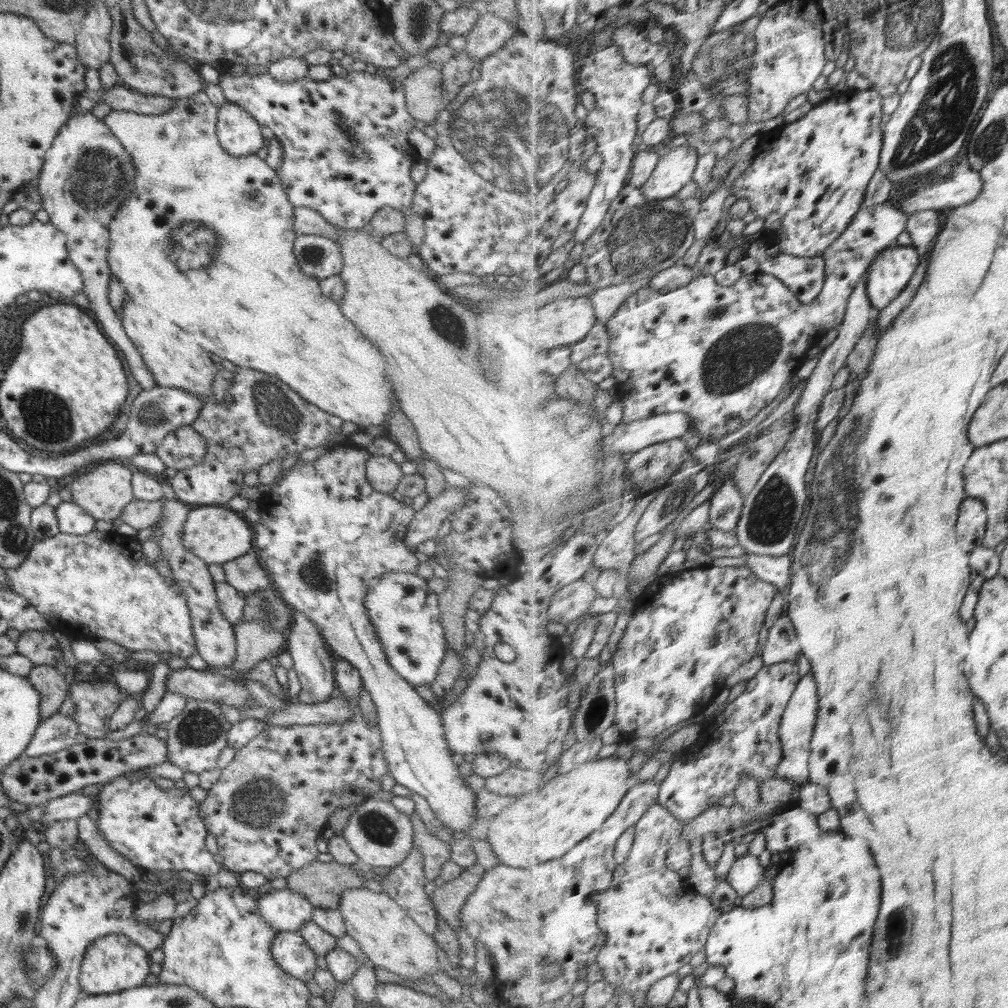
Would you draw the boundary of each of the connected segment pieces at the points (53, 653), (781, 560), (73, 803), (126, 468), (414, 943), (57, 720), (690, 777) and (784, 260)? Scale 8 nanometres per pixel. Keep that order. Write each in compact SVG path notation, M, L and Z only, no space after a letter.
M24 632L16 646L17 653L26 656L36 666L54 666L63 661L61 646L52 632Z
M748 552L744 557L747 560L746 566L760 578L774 584L781 592L793 585L793 561L790 556L770 556Z
M81 792L59 796L44 806L41 821L49 825L52 821L78 819L94 806L95 801L97 801L96 808L98 809L98 798L90 795L84 796Z
M104 461L88 468L78 479L74 479L70 486L72 502L81 506L96 520L113 521L121 516L124 507L134 500L131 476L133 468L122 461Z
M364 888L348 889L341 894L338 910L342 913L346 932L356 942L358 942L361 950L368 957L370 964L375 968L384 968L388 972L394 972L398 976L416 982L417 980L425 980L429 974L433 974L435 970L439 970L438 947L437 942L429 937L418 924L412 920L412 917L386 893L378 893Z
M54 713L50 718L42 720L24 754L31 757L41 757L54 754L76 743L78 736L77 723L62 713Z
M780 662L772 666L764 666L752 680L748 681L746 689L734 699L711 723L703 727L699 739L679 753L668 776L661 783L659 803L668 806L678 818L688 822L702 816L711 809L720 798L735 794L741 780L745 776L757 778L761 784L773 780L782 761L785 760L785 749L781 738L781 727L785 712L801 684L800 666L796 663Z
M781 254L775 258L763 257L761 273L773 274L797 293L804 303L814 302L827 282L826 259Z

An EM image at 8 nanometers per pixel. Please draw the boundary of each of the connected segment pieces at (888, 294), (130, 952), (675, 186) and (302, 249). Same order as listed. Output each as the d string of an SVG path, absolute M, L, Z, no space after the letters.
M895 244L879 254L877 261L873 263L873 267L868 272L870 277L868 294L876 311L882 312L888 308L908 288L918 267L922 264L923 256L923 251L915 246L896 246Z
M109 934L95 938L87 947L81 964L79 983L85 994L117 993L144 983L149 971L149 955L123 934Z
M684 142L675 143L670 154L661 158L652 179L643 187L650 201L676 197L678 192L694 181L700 158L696 148Z
M300 234L294 239L292 254L296 257L300 270L319 281L341 272L343 258L338 249L340 246L330 238Z

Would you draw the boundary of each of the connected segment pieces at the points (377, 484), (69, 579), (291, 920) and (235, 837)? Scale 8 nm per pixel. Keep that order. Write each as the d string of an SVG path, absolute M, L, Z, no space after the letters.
M372 453L365 465L366 478L378 492L389 495L396 490L403 473L400 465L391 457Z
M94 529L90 534L75 535L75 534L64 534L58 533L50 538L43 538L42 540L37 539L24 559L24 562L20 566L13 569L5 569L6 582L8 585L8 591L14 592L20 595L20 597L26 598L26 601L30 605L34 606L34 609L42 615L46 622L50 623L52 630L58 630L63 635L75 640L75 639L88 639L89 641L96 642L100 638L106 640L112 640L114 644L120 645L127 652L141 652L151 651L154 653L170 653L174 658L188 659L192 653L196 653L195 638L192 634L190 624L190 610L184 600L184 594L180 587L174 584L168 584L164 582L164 577L158 573L156 567L148 565L146 561L146 555L142 551L142 545L137 541L136 538L126 537L118 534L116 531L110 531L104 533Z
M288 887L273 889L257 899L258 912L277 932L299 931L300 927L311 920L312 903L303 895Z
M358 702L348 703L354 716L346 724L268 727L238 749L234 759L221 770L220 778L199 803L199 815L207 832L214 834L217 840L219 854L225 858L223 869L235 874L258 872L268 881L286 877L317 860L316 840L328 826L328 818L334 810L361 805L369 796L380 792L381 778L389 770L378 725L364 718Z

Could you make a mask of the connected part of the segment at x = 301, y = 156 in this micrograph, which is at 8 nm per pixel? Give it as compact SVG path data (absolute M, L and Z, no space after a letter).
M378 68L377 72L371 74L366 71L349 71L344 76L331 75L327 80L315 81L309 76L293 81L279 81L273 79L270 73L248 75L247 73L233 76L230 73L221 74L219 76L219 85L225 94L225 99L232 102L234 106L240 106L242 110L246 110L246 114L250 114L254 118L254 122L258 122L258 126L268 126L274 133L274 136L280 142L283 150L282 166L276 170L282 189L285 190L288 200L294 207L308 207L320 213L320 216L326 222L333 223L333 226L339 228L355 228L361 230L363 226L367 226L374 216L374 213L381 209L382 206L391 206L402 214L411 208L414 191L417 184L410 177L412 166L418 161L417 152L408 141L408 134L412 129L416 128L416 121L410 116L405 106L405 90L402 82L394 79L388 79L382 73L385 68Z

